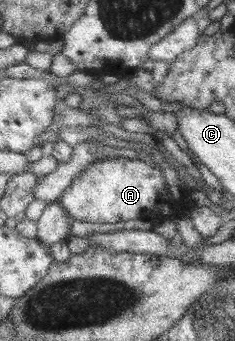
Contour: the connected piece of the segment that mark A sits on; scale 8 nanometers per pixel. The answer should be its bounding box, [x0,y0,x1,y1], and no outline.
[59,157,199,224]

